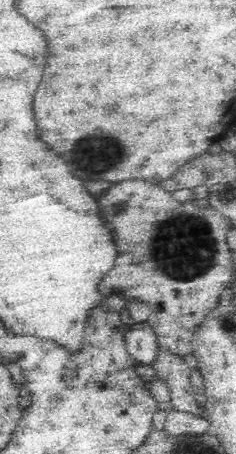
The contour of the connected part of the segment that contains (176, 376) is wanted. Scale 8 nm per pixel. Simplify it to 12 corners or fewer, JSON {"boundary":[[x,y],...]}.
{"boundary":[[163,346],[152,367],[169,386],[174,410],[205,415],[191,369]]}

